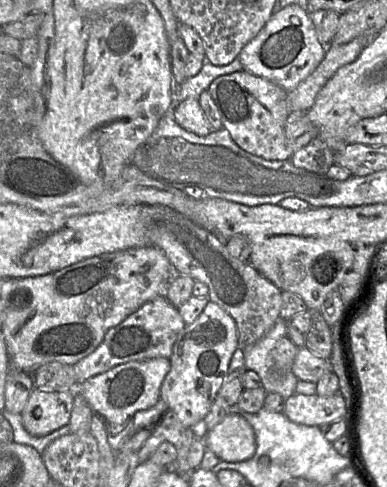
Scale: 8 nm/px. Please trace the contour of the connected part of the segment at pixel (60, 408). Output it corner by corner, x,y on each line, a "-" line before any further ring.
35,388
21,412
25,430
37,437
46,436
69,424
75,392

